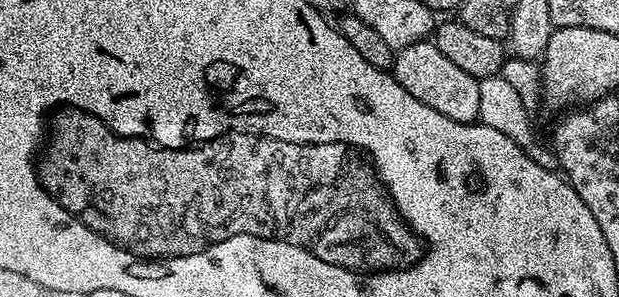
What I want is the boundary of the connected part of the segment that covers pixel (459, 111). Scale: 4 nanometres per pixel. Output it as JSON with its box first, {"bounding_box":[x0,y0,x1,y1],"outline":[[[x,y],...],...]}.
{"bounding_box":[392,39,480,123],"outline":[[[427,39],[417,41],[408,47],[397,50],[394,54],[394,68],[392,70],[394,78],[412,95],[412,99],[420,99],[427,107],[432,107],[432,111],[440,111],[440,115],[448,115],[448,119],[456,119],[456,123],[474,123],[478,121],[480,111],[480,87],[477,79],[466,72],[460,71],[456,63],[451,63],[448,58],[434,46],[433,40]]]}

